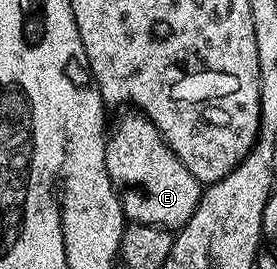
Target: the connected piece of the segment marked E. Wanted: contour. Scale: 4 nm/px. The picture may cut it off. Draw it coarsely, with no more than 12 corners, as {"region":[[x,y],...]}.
{"region":[[153,121],[110,128],[105,169],[132,223],[184,227],[203,196]]}

